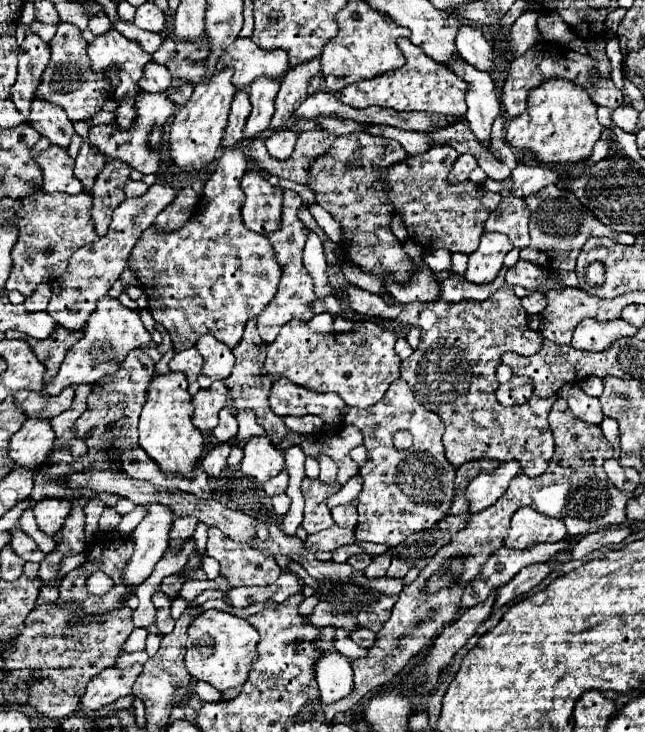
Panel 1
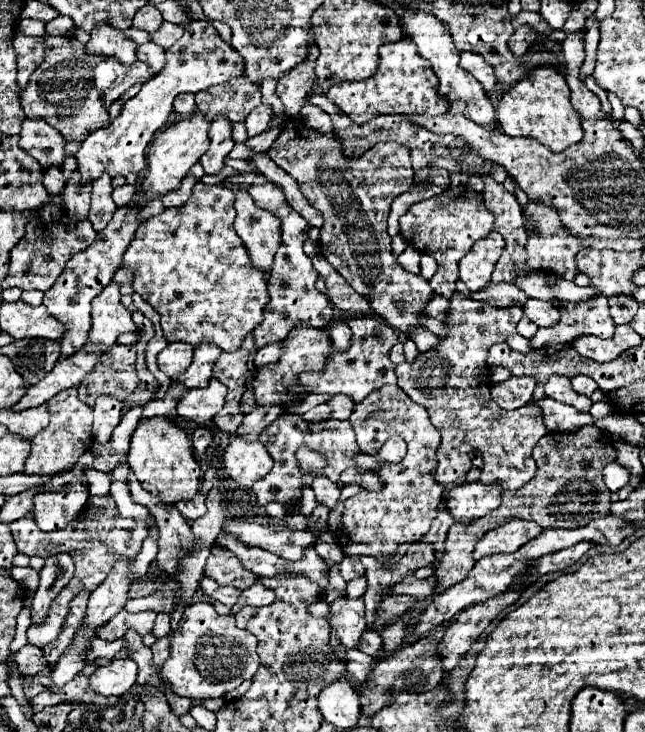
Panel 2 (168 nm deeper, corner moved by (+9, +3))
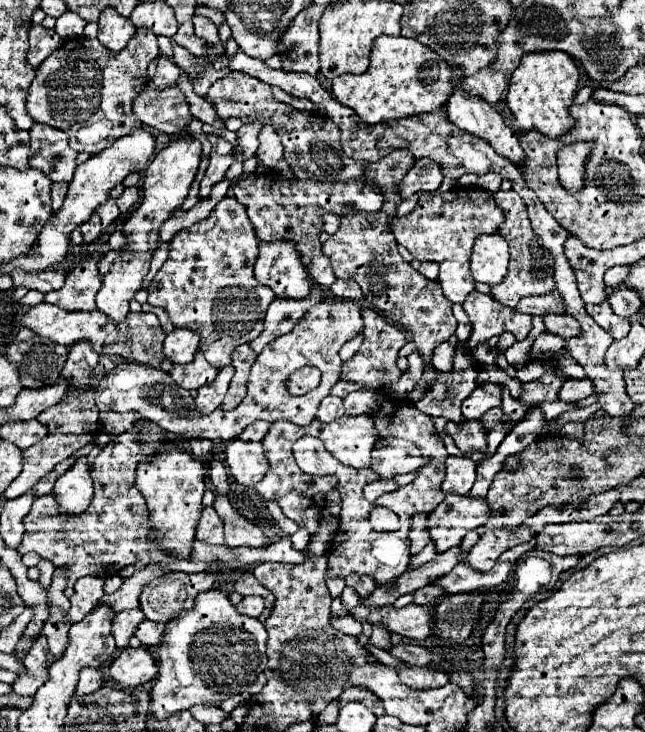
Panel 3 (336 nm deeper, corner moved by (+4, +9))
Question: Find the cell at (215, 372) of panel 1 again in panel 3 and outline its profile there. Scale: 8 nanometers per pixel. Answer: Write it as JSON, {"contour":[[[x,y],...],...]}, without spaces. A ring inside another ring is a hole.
{"contour":[[[197,351],[195,359],[187,365],[175,365],[171,369],[171,377],[177,385],[181,385],[183,389],[199,389],[203,385],[209,385],[215,377],[217,377],[219,369],[209,365],[207,359],[203,357],[201,351]]]}

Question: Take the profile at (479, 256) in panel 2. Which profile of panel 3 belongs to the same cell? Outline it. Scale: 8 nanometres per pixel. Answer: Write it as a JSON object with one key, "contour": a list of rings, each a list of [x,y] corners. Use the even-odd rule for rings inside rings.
{"contour":[[[479,235],[471,253],[471,275],[475,281],[497,285],[507,275],[509,263],[509,247],[505,237],[495,235]]]}

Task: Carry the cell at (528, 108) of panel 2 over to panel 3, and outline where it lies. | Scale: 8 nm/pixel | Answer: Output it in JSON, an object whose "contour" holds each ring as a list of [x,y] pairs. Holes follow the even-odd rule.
{"contour":[[[543,51],[523,55],[521,65],[513,71],[507,89],[507,107],[513,113],[513,129],[517,133],[539,131],[551,139],[565,137],[577,123],[569,113],[577,87],[579,87],[579,69],[567,53]]]}

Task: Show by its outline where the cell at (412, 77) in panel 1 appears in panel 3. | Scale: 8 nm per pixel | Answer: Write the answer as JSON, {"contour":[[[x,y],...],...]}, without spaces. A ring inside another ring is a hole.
{"contour":[[[383,35],[375,39],[367,73],[341,75],[333,81],[331,91],[335,99],[351,107],[363,123],[375,125],[385,119],[399,119],[441,109],[443,101],[447,101],[447,93],[451,93],[451,85],[447,85],[449,75],[451,67],[447,67],[447,61],[443,61],[423,43],[415,39]]]}

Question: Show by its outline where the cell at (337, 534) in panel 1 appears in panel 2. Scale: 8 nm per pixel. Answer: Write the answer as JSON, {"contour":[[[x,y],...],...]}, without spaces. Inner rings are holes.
{"contour":[[[226,521],[222,525],[226,533],[232,533],[246,547],[260,547],[288,561],[298,561],[308,545],[314,543],[314,535],[308,531],[290,531],[290,529],[272,529],[248,521]]]}

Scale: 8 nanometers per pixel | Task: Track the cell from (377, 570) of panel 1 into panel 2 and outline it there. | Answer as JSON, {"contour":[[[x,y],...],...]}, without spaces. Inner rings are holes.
{"contour":[[[358,577],[358,579],[354,579],[354,581],[348,583],[344,595],[350,597],[350,599],[356,599],[356,597],[364,595],[364,591],[366,591],[366,577]]]}

